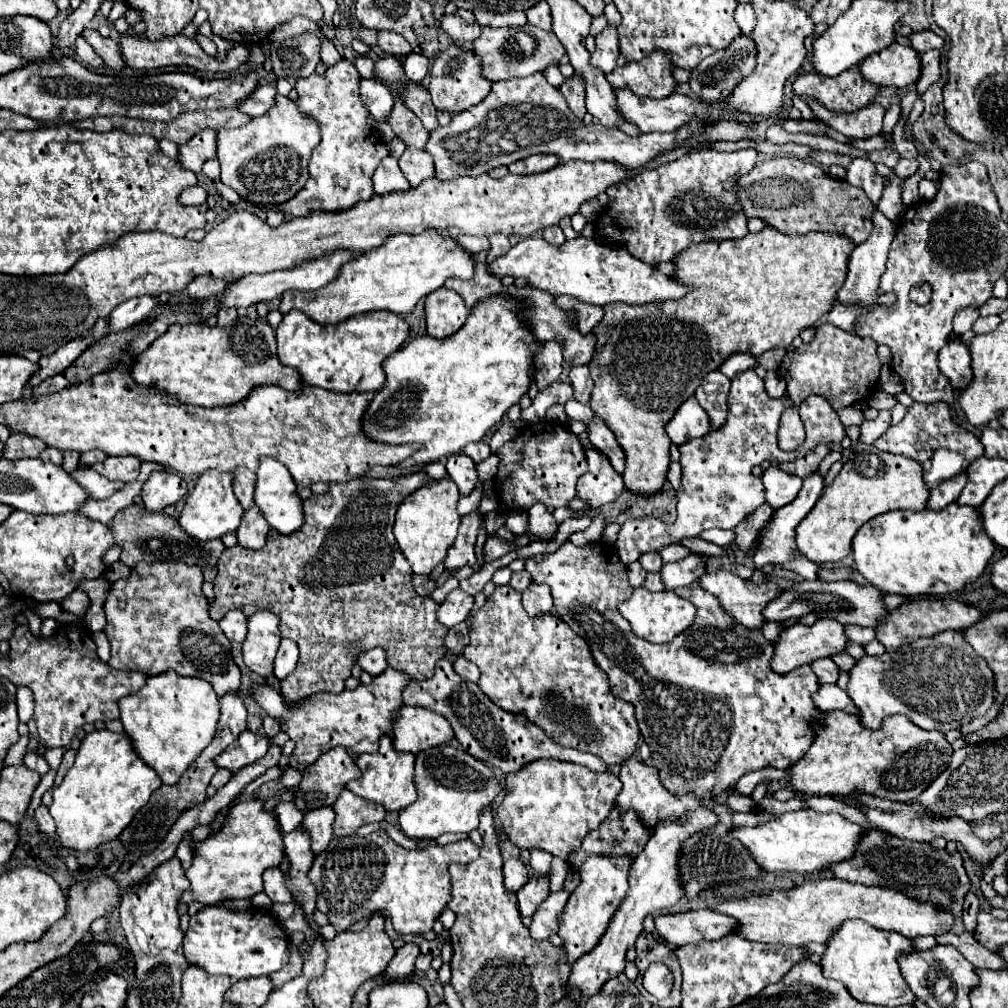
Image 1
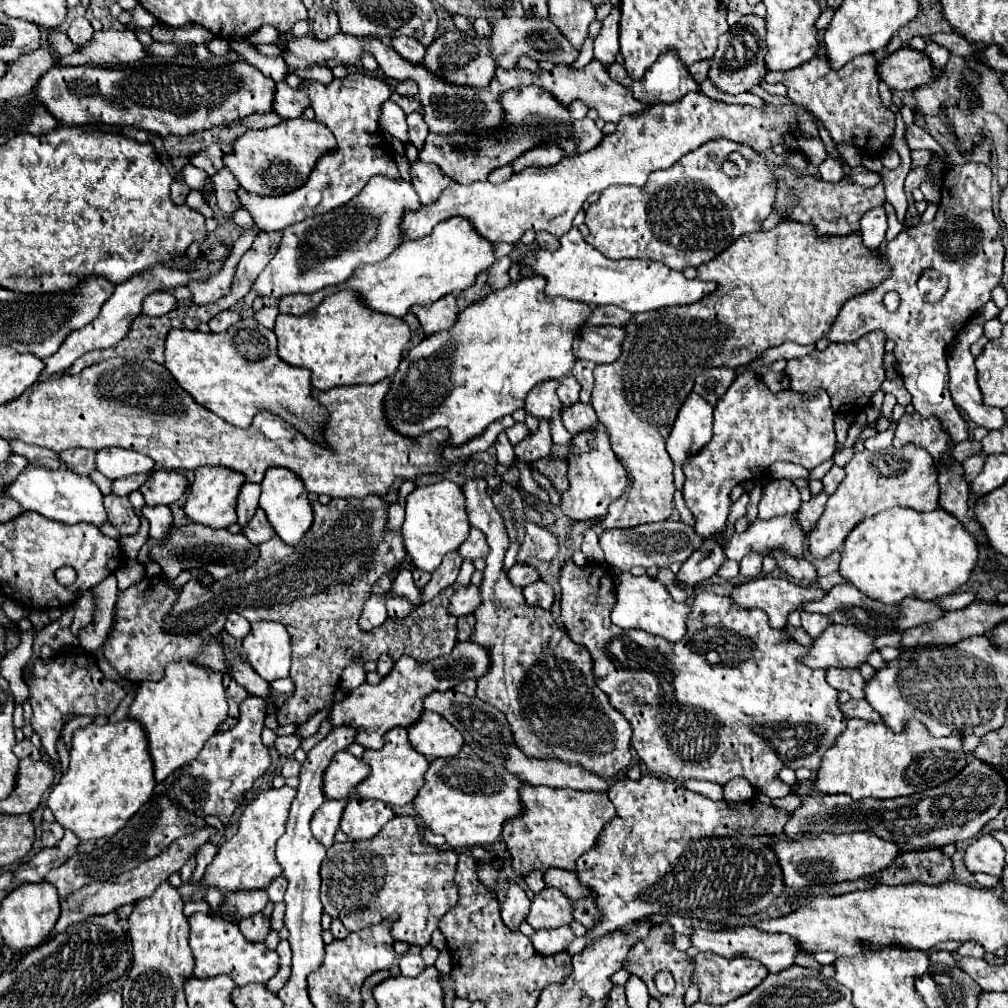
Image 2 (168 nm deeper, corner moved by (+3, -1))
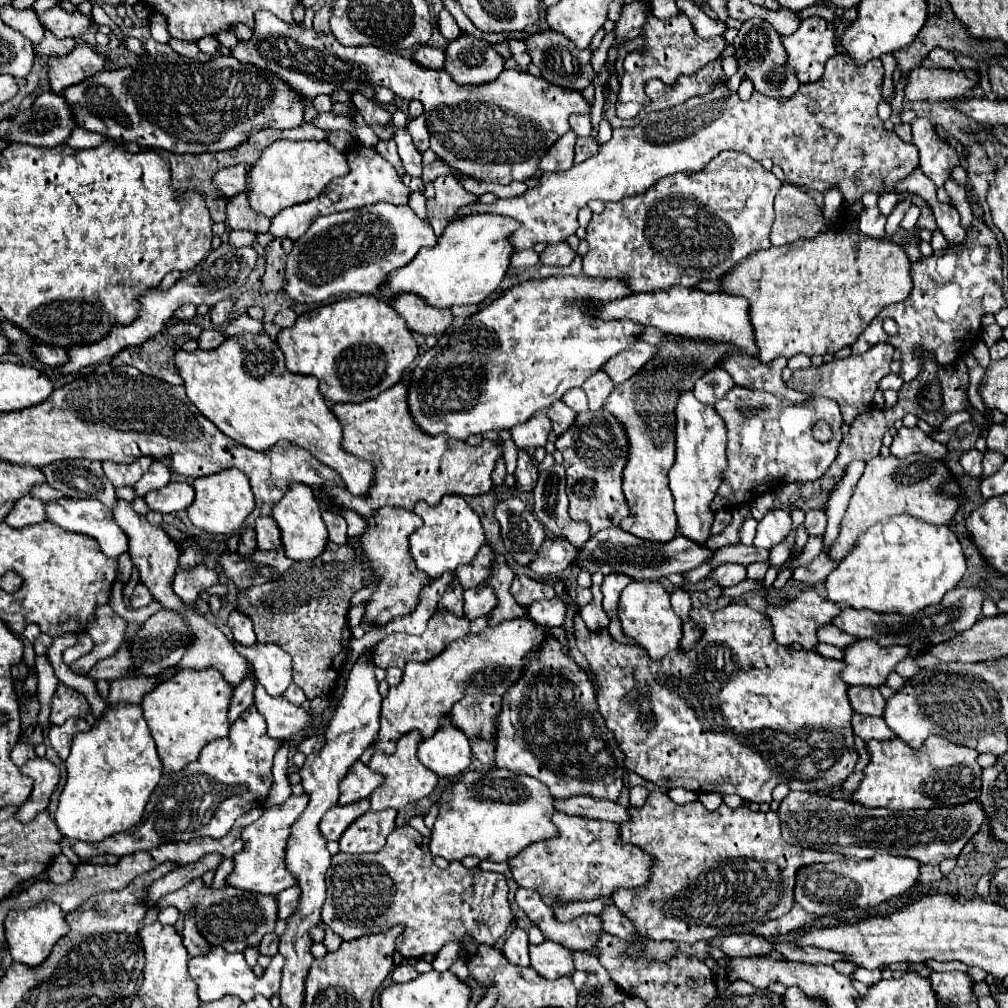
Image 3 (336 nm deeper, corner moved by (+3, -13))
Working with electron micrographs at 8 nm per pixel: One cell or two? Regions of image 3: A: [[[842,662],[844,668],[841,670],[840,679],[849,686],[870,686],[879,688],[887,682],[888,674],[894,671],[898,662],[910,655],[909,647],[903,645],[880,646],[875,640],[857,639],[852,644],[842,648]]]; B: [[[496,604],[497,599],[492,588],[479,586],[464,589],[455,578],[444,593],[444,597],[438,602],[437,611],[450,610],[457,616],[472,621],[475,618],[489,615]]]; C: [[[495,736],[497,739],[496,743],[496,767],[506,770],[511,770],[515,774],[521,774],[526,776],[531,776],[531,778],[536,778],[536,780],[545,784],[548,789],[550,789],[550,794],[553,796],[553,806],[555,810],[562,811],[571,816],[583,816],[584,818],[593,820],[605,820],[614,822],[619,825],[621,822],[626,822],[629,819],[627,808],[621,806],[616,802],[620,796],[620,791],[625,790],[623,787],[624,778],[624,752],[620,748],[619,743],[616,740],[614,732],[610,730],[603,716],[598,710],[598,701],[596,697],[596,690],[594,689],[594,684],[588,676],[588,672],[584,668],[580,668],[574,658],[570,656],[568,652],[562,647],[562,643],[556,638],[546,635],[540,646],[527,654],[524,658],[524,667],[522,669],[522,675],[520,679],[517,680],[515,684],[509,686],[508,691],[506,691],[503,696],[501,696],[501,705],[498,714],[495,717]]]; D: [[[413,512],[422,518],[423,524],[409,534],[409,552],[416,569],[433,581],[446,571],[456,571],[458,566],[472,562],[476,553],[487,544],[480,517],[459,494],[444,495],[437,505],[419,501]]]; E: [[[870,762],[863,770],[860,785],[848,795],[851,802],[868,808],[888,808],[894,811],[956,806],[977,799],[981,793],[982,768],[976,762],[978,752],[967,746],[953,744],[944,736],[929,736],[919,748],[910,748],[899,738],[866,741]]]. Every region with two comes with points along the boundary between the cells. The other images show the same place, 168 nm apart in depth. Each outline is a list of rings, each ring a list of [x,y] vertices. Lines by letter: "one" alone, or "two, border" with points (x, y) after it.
A: one
B: two, border (464, 589), (462, 592), (463, 616)
C: two, border (553, 799), (555, 797), (589, 794), (615, 801)
D: one
E: one

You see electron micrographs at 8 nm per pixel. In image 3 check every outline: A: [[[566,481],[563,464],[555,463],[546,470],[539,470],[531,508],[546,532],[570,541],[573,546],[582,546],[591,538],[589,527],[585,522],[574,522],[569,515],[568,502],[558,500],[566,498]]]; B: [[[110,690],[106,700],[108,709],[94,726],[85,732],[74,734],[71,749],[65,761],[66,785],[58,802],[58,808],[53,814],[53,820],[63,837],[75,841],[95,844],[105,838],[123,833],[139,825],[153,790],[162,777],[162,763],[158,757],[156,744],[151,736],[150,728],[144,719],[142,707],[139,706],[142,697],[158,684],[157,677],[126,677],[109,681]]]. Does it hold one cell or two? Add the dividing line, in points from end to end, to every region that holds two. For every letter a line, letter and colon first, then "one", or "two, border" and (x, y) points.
A: one
B: two, border (108, 705), (115, 705), (121, 702), (138, 705)

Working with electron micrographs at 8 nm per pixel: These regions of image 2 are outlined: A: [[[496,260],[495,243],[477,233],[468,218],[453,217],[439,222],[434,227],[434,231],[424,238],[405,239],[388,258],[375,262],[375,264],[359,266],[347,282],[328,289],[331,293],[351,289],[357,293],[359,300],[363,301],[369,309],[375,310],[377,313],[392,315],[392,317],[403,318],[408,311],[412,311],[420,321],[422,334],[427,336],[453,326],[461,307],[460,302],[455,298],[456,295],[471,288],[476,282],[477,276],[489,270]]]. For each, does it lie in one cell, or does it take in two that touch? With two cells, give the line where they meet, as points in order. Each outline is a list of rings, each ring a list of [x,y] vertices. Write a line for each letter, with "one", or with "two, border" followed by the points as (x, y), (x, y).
A: two, border (454, 297), (448, 293), (430, 303), (414, 304), (410, 308), (411, 310)

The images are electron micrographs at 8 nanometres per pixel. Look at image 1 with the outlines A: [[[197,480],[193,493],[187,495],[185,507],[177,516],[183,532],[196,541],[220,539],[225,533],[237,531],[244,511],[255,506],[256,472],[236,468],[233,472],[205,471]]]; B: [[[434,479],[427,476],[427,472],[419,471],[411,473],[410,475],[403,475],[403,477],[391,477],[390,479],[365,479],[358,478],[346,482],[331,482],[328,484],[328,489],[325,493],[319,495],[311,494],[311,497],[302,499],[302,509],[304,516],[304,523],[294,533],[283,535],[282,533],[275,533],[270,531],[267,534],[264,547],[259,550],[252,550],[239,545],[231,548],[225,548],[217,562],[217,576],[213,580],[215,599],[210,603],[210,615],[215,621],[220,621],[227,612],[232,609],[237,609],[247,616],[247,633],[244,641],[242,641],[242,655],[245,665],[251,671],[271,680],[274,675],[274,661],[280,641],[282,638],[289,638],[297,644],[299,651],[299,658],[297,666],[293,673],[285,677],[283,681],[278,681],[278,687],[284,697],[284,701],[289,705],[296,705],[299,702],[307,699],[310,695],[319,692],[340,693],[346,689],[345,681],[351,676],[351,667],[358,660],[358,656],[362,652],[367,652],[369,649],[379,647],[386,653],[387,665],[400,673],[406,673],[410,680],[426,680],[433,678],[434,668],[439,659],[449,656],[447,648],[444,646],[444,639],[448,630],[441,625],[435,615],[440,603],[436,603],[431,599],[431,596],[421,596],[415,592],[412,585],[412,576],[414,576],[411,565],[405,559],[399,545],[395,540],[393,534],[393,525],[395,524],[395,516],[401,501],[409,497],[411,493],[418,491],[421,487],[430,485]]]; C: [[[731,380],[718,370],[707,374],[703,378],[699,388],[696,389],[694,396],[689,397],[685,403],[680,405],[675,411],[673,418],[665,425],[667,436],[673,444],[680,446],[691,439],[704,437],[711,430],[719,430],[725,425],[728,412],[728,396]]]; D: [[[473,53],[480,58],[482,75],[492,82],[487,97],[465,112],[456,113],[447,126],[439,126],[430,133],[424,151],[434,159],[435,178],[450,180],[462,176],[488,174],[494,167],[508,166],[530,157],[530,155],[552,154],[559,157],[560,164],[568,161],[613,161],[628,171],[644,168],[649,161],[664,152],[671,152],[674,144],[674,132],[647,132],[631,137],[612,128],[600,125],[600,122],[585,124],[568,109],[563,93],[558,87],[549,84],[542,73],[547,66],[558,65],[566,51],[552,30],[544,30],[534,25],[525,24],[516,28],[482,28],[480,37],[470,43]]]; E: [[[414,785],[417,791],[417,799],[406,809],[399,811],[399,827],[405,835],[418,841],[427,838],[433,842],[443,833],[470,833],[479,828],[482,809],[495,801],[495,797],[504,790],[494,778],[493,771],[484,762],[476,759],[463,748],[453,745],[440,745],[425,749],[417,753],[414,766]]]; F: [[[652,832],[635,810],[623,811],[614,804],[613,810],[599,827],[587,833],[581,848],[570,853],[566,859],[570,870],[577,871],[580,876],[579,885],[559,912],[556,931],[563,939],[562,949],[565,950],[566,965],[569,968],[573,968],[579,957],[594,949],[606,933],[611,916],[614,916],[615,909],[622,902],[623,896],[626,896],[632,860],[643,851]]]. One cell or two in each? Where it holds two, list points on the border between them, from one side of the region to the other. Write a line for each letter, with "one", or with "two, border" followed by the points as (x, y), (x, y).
A: two, border (232, 472), (232, 490), (244, 510)
B: two, border (247, 616), (258, 609), (270, 610), (279, 620), (279, 634), (282, 637)
C: two, border (694, 395), (698, 404), (706, 412), (712, 429)
D: two, border (541, 72), (535, 71), (523, 77), (506, 78), (492, 82)
E: one
F: two, border (632, 859), (628, 856), (590, 855), (582, 863), (578, 872)

